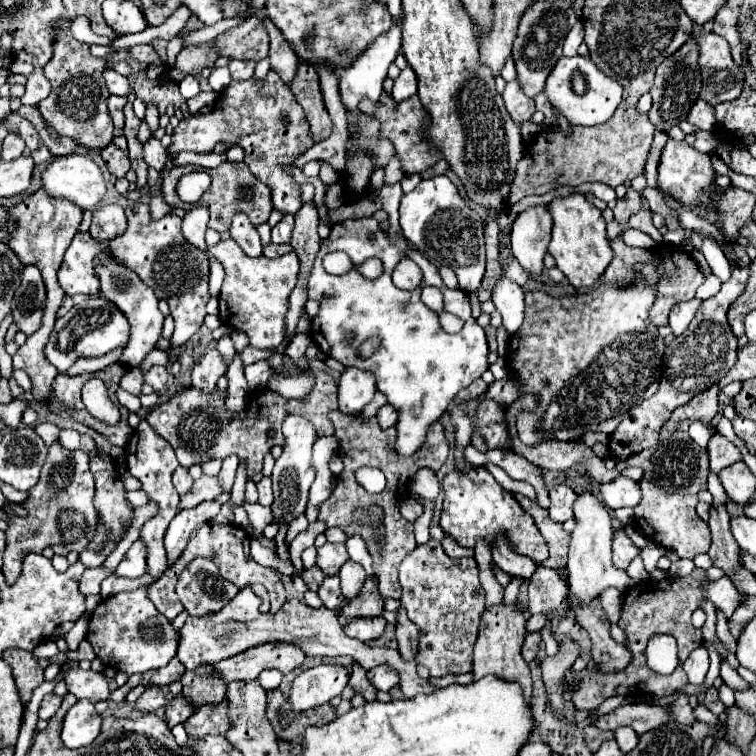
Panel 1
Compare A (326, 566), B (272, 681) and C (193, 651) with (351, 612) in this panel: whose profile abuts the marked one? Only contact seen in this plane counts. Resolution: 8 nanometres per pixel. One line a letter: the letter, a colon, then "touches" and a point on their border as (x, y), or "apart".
A: apart
B: apart
C: touches (338, 621)

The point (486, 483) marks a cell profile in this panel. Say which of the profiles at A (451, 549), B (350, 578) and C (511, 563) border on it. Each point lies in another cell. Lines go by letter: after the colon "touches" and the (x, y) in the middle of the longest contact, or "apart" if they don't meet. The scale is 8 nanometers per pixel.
A: touches (458, 543)
B: apart
C: touches (514, 551)

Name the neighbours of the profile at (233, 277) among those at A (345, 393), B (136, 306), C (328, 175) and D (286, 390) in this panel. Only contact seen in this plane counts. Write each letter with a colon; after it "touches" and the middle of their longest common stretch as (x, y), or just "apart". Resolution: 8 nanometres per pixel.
A: apart
B: apart
C: apart
D: apart

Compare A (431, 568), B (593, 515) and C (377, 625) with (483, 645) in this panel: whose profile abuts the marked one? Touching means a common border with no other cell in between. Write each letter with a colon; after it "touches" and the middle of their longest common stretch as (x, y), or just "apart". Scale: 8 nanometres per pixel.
A: touches (476, 639)
B: touches (526, 623)
C: apart

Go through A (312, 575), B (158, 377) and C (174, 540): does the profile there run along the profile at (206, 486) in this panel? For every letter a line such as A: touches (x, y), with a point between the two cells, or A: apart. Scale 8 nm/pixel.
A: apart
B: apart
C: touches (197, 504)

